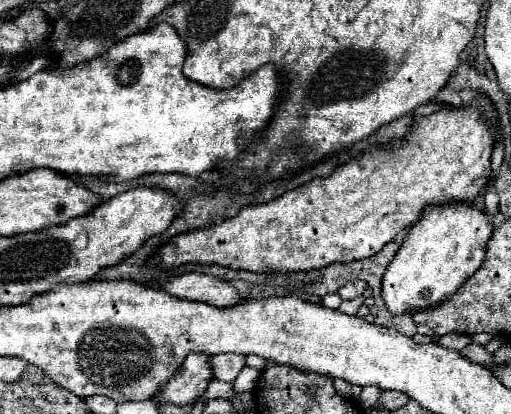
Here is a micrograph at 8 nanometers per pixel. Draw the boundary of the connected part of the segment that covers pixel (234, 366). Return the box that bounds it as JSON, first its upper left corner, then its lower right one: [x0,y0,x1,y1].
[211,355,245,381]

